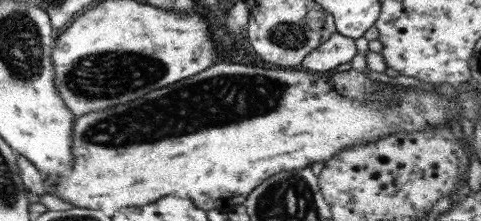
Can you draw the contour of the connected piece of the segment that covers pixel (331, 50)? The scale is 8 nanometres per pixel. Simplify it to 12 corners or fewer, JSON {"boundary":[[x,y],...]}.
{"boundary":[[334,33],[303,57],[308,72],[337,69],[355,56],[354,39]]}

